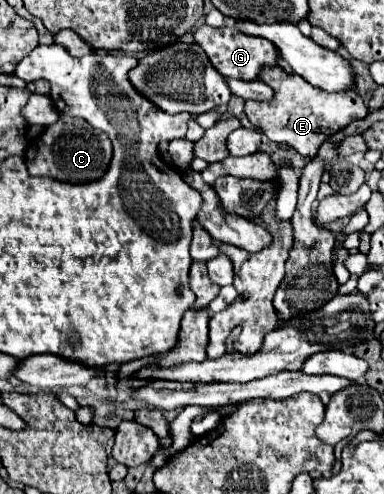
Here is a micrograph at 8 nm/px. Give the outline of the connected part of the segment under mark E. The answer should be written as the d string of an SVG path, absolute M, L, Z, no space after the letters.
M282 64L276 66L264 66L260 70L260 80L266 82L274 90L274 98L270 102L258 102L248 100L244 106L244 112L248 120L260 128L268 140L272 142L288 142L298 154L306 158L316 158L318 148L322 142L328 140L338 130L344 130L354 120L362 120L368 114L368 108L364 100L358 94L356 84L346 88L344 92L324 92L320 88L314 88L298 74L292 74L282 68Z

